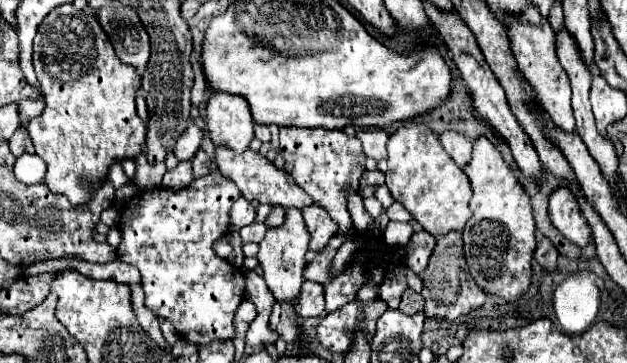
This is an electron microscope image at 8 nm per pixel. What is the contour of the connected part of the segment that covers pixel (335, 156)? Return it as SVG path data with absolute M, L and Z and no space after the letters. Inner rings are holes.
M279 128L281 134L281 156L285 158L285 168L295 178L295 182L313 198L327 208L329 216L337 222L341 234L349 234L353 228L351 214L347 208L349 192L359 192L359 180L365 172L365 154L357 138L349 138L343 130L323 130L323 128Z

